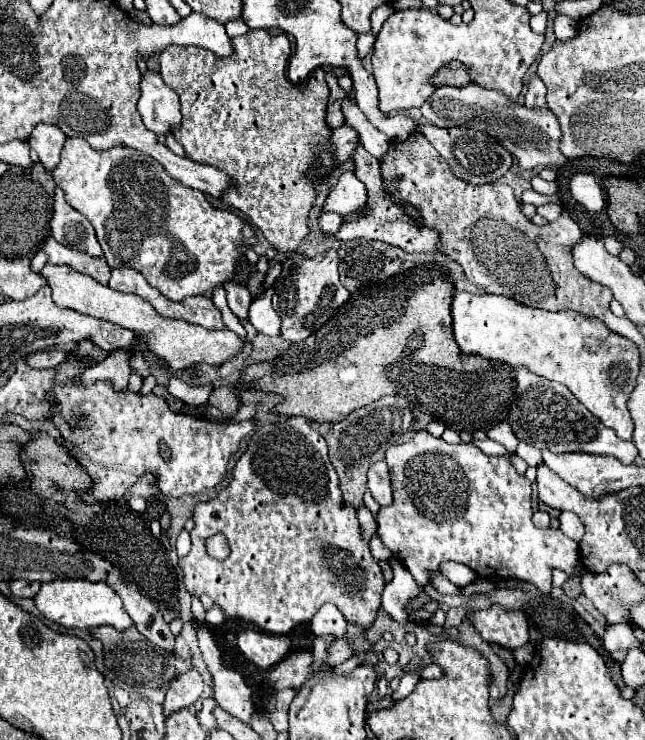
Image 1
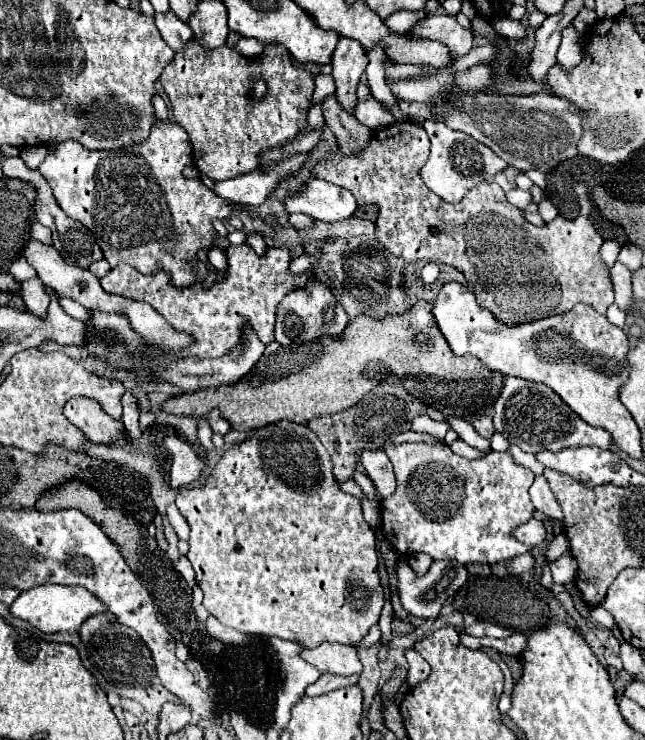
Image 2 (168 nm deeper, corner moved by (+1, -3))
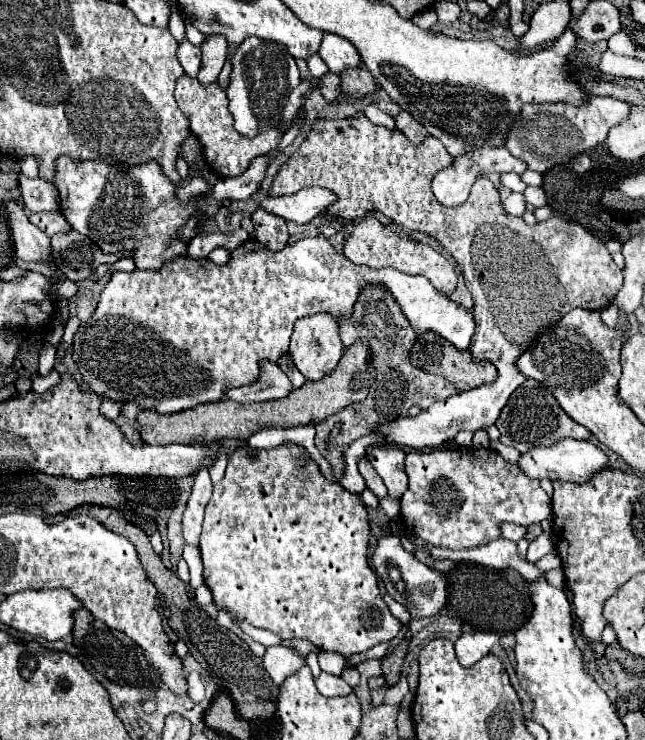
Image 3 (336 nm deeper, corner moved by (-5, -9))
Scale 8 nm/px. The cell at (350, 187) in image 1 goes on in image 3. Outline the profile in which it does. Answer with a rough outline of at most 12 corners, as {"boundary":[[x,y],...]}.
{"boundary":[[322,186],[262,202],[266,212],[306,224],[336,202]]}

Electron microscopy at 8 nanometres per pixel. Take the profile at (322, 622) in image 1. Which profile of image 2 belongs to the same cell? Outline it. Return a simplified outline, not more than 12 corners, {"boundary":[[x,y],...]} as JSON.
{"boundary":[[322,642],[300,656],[320,672],[360,674],[354,646]]}

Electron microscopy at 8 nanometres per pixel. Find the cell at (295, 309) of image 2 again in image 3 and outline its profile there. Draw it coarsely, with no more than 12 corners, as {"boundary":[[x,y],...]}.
{"boundary":[[332,314],[294,324],[290,354],[306,380],[336,368],[344,344]]}

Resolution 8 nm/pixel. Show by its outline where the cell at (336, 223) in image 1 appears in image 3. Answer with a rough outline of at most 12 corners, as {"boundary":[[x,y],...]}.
{"boundary":[[256,210],[256,240],[270,250],[288,244],[286,220]]}

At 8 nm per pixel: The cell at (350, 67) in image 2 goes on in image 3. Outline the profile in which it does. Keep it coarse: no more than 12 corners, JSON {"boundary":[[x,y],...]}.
{"boundary":[[324,34],[318,54],[334,74],[362,68],[346,38]]}

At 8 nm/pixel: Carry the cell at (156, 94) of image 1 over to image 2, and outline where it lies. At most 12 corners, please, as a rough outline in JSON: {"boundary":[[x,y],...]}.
{"boundary":[[186,130],[38,170],[112,268],[194,282],[232,204],[182,176]]}

